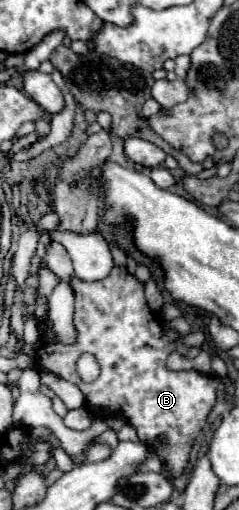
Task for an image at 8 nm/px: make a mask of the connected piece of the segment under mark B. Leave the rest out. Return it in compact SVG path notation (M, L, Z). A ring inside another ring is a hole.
M42 267L40 269L40 295L38 295L38 307L36 307L36 315L42 321L42 347L38 349L38 367L46 369L74 385L80 387L80 391L86 397L86 407L92 413L104 413L104 415L122 415L124 419L128 419L128 423L138 431L138 437L142 441L154 441L158 435L166 435L168 445L158 449L158 455L162 459L162 463L168 465L172 477L182 475L184 467L188 465L188 455L190 455L190 447L192 441L196 439L196 435L200 433L200 429L206 425L206 417L210 413L210 409L216 403L216 385L218 381L212 375L202 375L198 371L170 371L166 369L166 357L172 351L178 351L180 355L188 353L188 347L184 347L182 343L178 343L178 333L168 331L162 325L162 317L158 313L154 313L144 297L144 285L130 275L126 269L114 267L112 273L96 283L86 283L80 279L72 279L72 289L76 295L76 313L74 313L74 325L78 331L78 339L74 345L60 345L56 341L52 341L52 333L50 333L50 323L48 323L48 295L52 293L52 289L58 285L58 277L48 269ZM82 353L90 353L96 357L98 365L100 365L100 377L92 383L84 383L78 373L76 373L76 361Z

